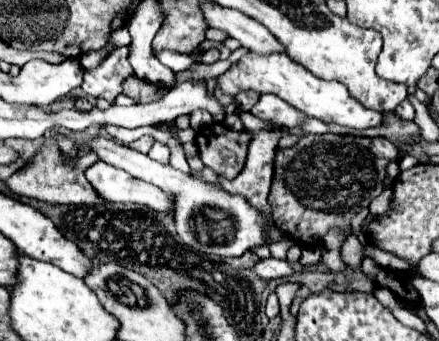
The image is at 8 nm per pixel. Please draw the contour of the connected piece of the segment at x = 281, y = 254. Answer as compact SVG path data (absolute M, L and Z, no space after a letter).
M284 236L284 240L282 242L274 242L274 244L270 244L270 252L272 252L272 256L274 258L286 258L286 250L290 248L294 244L294 240L290 240L288 236Z

